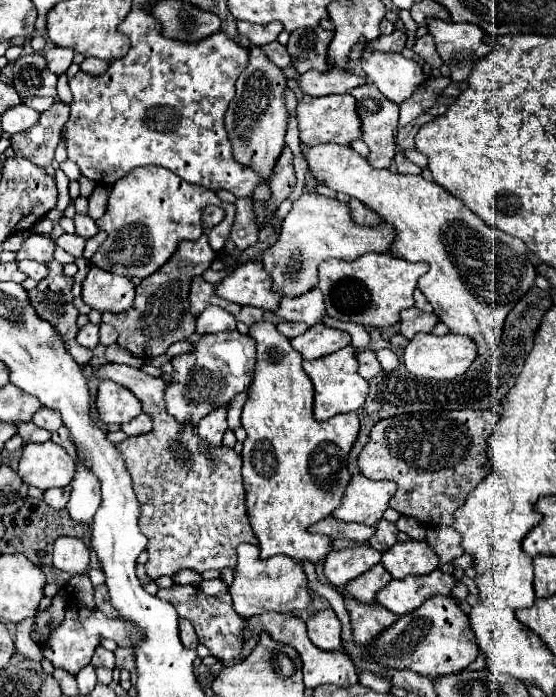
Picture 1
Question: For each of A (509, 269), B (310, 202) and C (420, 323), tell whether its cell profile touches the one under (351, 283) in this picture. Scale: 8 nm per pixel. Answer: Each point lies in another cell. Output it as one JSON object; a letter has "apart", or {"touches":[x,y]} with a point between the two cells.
{"A":{"touches":[412,262]},"B":{"touches":[346,260]},"C":{"touches":[403,310]}}

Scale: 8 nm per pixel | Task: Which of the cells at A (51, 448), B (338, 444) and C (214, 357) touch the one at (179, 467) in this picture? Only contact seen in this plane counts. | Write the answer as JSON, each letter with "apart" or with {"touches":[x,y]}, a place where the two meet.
{"A":"apart","B":{"touches":[244,502]},"C":{"touches":[169,412]}}

